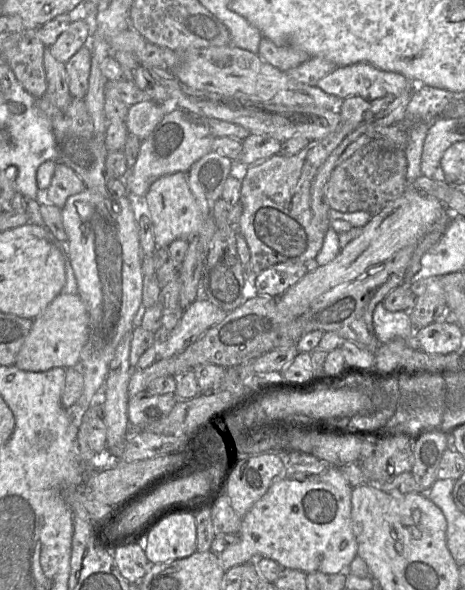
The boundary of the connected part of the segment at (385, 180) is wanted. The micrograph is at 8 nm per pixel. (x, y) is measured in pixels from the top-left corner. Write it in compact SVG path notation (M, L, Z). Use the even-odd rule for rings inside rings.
M367 144L338 165L325 186L331 209L346 213L367 211L375 203L388 203L407 189L407 160L403 150L386 150Z

